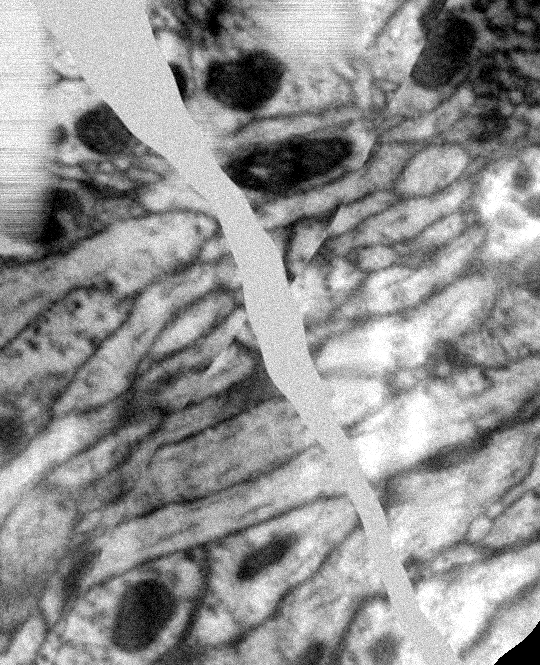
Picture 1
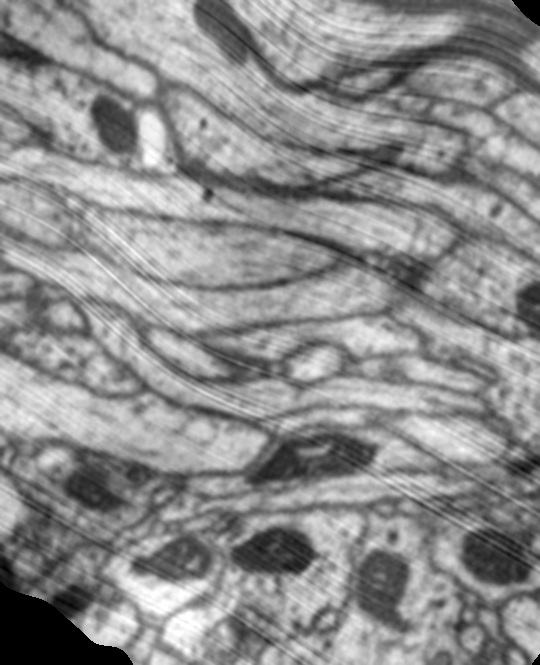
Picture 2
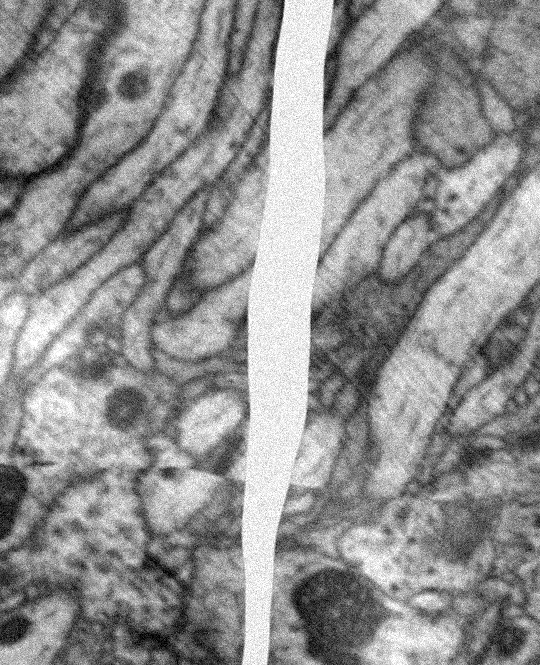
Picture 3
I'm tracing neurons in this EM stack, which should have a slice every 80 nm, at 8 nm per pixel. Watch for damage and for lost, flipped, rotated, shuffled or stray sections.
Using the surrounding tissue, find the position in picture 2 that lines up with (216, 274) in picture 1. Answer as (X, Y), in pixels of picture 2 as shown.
(248, 403)

